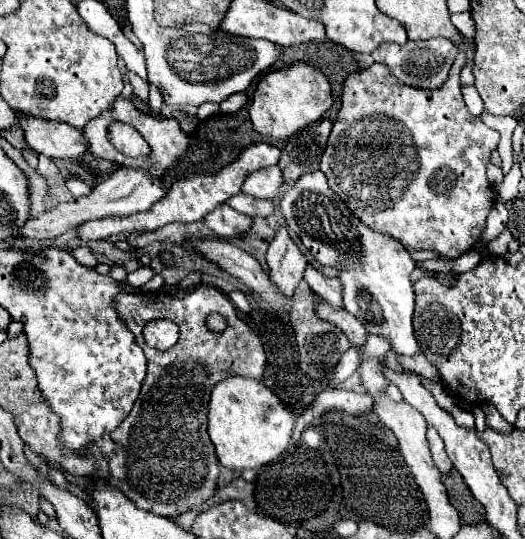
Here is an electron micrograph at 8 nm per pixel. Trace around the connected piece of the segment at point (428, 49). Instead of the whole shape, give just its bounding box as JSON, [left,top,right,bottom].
[372,37,458,89]

